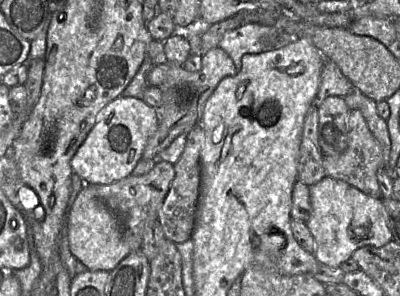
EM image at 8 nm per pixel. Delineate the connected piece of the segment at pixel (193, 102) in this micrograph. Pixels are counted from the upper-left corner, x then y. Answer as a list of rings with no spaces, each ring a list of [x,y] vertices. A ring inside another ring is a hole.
[[[153,40],[147,47],[147,57],[154,65],[168,65],[168,78],[160,88],[163,104],[158,111],[158,128],[150,137],[143,151],[142,159],[155,159],[158,154],[166,149],[178,136],[188,134],[196,127],[201,127],[202,111],[207,100],[213,94],[222,79],[235,76],[238,71],[228,54],[220,47],[215,47],[202,55],[199,71],[190,72],[184,66],[170,64],[164,52],[164,43]]]

